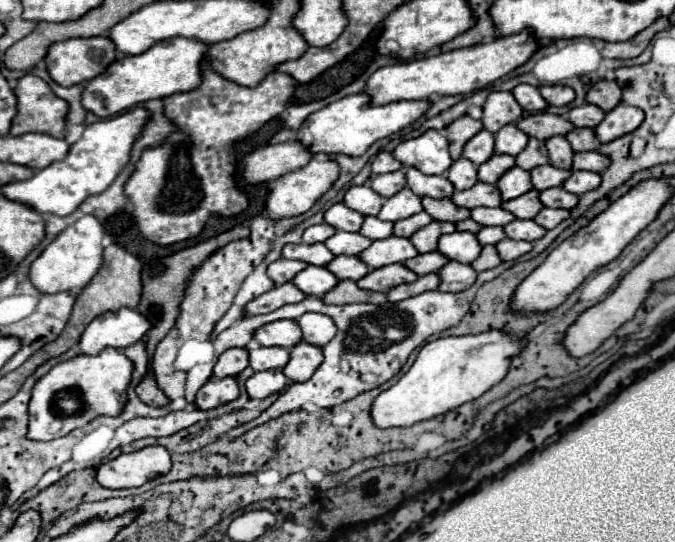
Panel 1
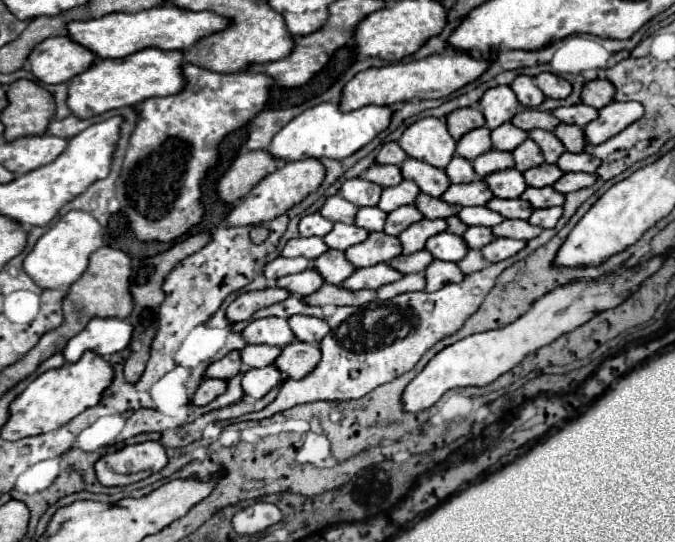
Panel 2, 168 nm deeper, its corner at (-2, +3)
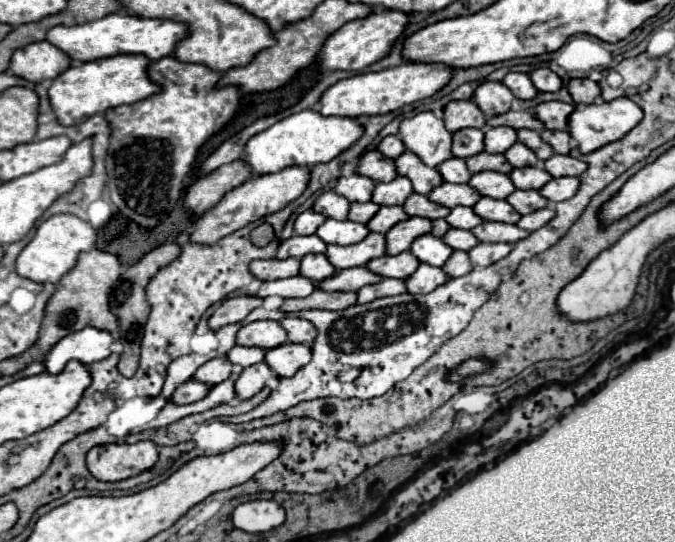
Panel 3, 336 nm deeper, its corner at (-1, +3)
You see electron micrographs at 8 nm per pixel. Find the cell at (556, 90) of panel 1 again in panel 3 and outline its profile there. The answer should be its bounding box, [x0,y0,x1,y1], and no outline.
[530,69,562,91]

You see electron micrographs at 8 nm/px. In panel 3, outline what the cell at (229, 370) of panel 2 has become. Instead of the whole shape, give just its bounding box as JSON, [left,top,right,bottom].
[194,357,232,387]

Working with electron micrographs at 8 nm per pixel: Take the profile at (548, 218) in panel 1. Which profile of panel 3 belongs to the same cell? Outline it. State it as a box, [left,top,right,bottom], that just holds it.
[516,207,554,231]

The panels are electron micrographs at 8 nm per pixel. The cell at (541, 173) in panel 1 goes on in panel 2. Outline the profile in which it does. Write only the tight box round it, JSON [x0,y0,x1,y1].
[523,163,563,187]

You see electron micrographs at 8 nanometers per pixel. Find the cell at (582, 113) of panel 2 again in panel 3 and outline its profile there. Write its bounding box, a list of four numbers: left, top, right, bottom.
[534,101,574,129]

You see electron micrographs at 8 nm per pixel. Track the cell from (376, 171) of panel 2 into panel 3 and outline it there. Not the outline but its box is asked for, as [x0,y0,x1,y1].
[356,149,398,181]

